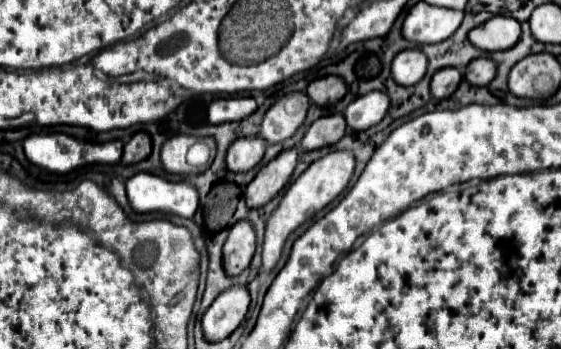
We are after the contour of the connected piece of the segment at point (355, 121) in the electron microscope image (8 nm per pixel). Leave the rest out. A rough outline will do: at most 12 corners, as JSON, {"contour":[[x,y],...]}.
{"contour":[[386,92],[358,96],[344,116],[352,130],[378,124],[390,106]]}

